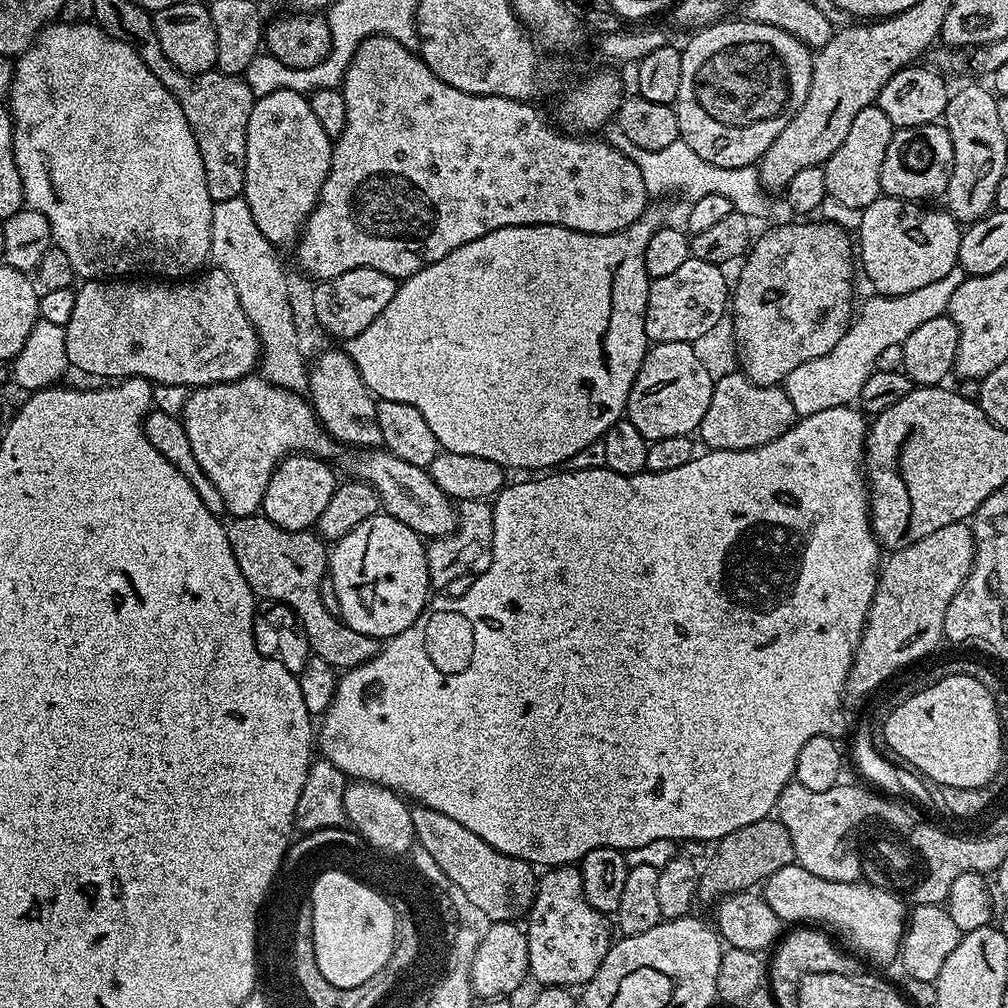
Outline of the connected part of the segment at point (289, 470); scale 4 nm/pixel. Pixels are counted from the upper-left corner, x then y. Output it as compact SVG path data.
M306 452L284 457L274 474L270 474L270 483L260 503L263 516L274 522L274 526L282 526L282 530L309 531L322 518L322 510L326 510L336 489L338 477L332 473L332 467L329 461Z

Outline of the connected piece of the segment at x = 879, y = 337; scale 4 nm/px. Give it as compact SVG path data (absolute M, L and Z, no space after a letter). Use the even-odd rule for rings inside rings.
M957 266L950 270L950 274L946 274L946 278L938 278L938 282L930 282L930 286L910 290L910 294L869 295L869 300L861 308L859 305L854 319L842 338L838 338L838 346L834 346L830 354L822 354L822 358L810 358L810 362L802 362L802 366L794 366L794 370L786 374L782 387L797 417L818 414L818 410L834 410L834 406L855 405L862 394L862 386L866 386L866 378L876 371L878 354L890 346L904 344L906 338L910 338L918 326L930 322L930 318L945 315L954 290L962 286L964 279L964 272Z

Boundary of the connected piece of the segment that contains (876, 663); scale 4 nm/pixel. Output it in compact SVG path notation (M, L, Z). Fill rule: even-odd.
M967 523L951 524L950 526L942 526L942 530L934 530L934 534L926 534L926 538L918 538L918 542L914 542L905 548L897 548L891 553L892 556L883 561L882 567L878 573L876 581L876 593L872 599L872 605L868 611L868 620L864 623L864 633L860 635L860 641L856 647L856 653L852 659L852 669L848 675L848 686L846 689L847 699L860 700L863 696L868 696L875 690L879 684L884 684L899 668L904 668L907 664L912 664L915 660L920 660L923 656L928 656L935 650L944 640L944 623L946 622L946 606L950 606L950 602L954 598L954 594L958 594L958 590L963 588L964 580L970 574L972 563L976 557L976 540L972 536L971 527Z

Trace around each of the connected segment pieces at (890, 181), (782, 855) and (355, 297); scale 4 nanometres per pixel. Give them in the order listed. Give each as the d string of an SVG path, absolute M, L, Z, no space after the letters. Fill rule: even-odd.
M943 123L910 126L893 131L886 159L882 162L881 193L905 202L928 202L931 196L943 197L948 190L954 166L954 142Z
M775 818L750 822L750 826L742 826L742 830L734 830L734 834L726 834L715 841L714 848L716 853L709 858L708 865L703 865L700 873L698 896L701 901L715 901L725 894L755 889L763 885L770 874L782 870L782 866L793 863L796 858L794 842L790 842L786 826Z
M355 268L346 270L346 274L338 274L329 280L321 280L312 292L312 312L316 320L332 336L337 336L341 342L354 339L394 298L398 287L397 277L382 274L382 270L373 268Z

